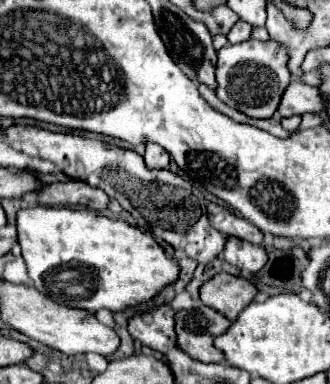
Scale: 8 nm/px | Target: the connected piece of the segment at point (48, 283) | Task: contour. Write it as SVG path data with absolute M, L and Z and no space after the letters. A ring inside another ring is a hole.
M36 206L36 208L26 208L18 212L18 242L22 248L22 258L28 266L28 276L34 280L34 286L38 292L42 292L44 296L48 296L50 300L56 300L58 304L70 306L70 308L82 308L88 312L98 312L100 308L108 308L110 312L124 312L126 308L136 308L140 304L146 304L150 300L154 300L168 284L174 284L178 280L180 274L180 266L166 256L164 248L152 238L152 234L146 234L142 230L138 230L136 226L130 226L122 220L110 220L94 210L70 210L70 208L52 208L52 206Z

